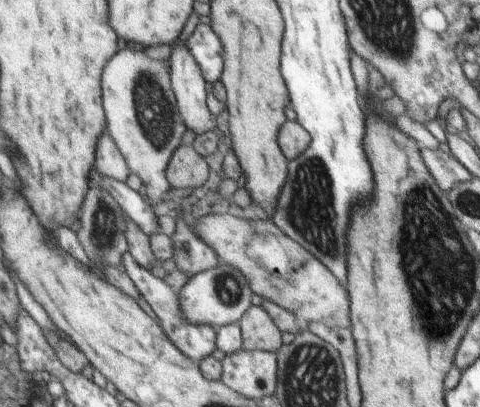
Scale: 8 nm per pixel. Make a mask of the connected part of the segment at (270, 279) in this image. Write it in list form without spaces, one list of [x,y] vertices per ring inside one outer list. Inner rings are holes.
[[[228,213],[212,214],[198,217],[192,232],[208,248],[214,252],[220,263],[235,268],[241,280],[248,285],[251,294],[273,302],[276,306],[287,310],[296,322],[305,326],[309,322],[321,322],[329,327],[348,328],[348,298],[344,288],[336,282],[336,278],[318,262],[310,251],[300,246],[295,239],[288,238],[271,219],[257,220],[237,218]]]

